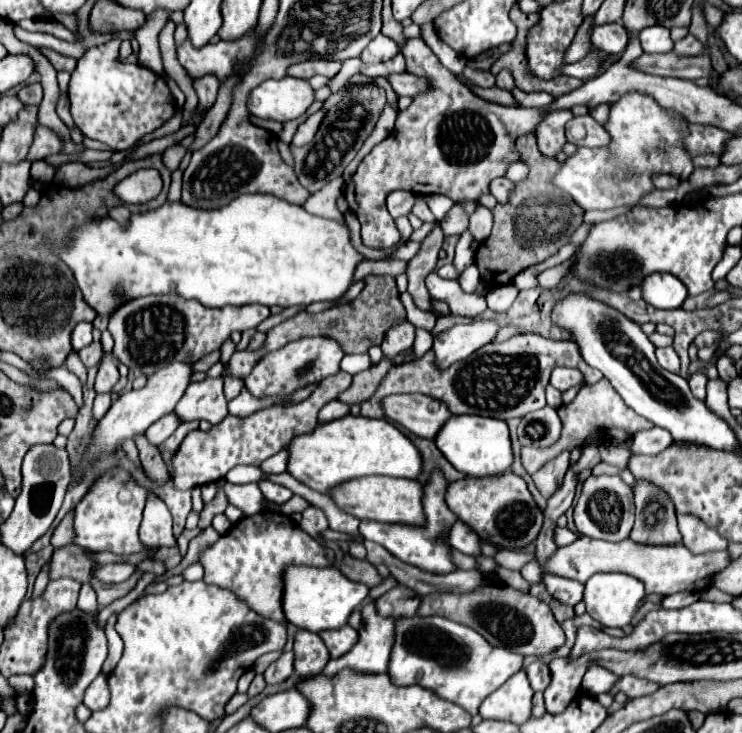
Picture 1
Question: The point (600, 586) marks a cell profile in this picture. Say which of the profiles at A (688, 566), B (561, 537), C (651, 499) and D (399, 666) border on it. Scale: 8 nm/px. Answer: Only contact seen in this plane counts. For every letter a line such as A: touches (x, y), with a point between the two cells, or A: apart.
A: touches (620, 572)
B: apart
C: apart
D: apart

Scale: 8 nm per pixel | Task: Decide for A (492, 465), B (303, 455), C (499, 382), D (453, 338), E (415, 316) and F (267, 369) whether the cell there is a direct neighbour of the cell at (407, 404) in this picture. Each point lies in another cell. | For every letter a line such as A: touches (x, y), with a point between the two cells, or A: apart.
A: touches (442, 428)
B: touches (394, 423)
C: touches (416, 392)
D: apart
E: apart
F: apart

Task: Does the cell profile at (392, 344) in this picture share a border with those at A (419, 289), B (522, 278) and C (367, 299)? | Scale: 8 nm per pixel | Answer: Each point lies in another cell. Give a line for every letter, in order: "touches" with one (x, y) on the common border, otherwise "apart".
A: apart
B: apart
C: touches (389, 328)

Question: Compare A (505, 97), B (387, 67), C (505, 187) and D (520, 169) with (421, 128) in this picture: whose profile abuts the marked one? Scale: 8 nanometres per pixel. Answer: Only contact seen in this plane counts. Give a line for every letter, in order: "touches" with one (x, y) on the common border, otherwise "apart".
A: touches (489, 100)
B: touches (404, 60)
C: touches (492, 180)
D: touches (508, 164)

